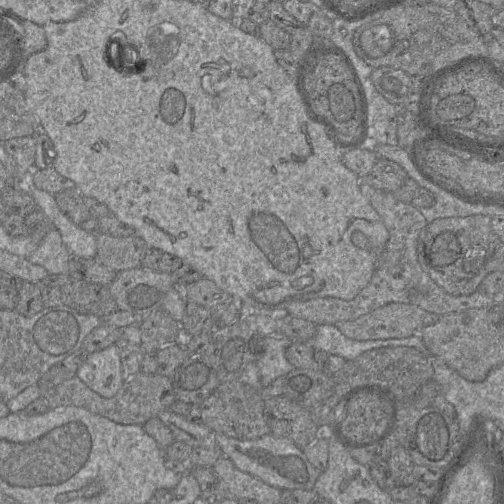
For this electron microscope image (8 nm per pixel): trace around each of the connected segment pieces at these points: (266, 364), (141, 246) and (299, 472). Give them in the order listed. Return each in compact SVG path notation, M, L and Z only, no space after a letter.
M282 335L265 337L264 353L256 362L260 371L262 387L270 385L278 377L285 377L295 369L285 356L285 351L292 342Z
M96 236L96 259L107 268L121 272L140 267L147 251L146 242L138 236Z
M215 433L215 439L222 455L230 459L240 471L280 490L314 489L319 472L310 464L303 451L290 439L271 433L255 440L238 440Z

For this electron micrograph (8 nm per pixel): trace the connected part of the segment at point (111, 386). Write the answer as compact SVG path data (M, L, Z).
M117 346L89 353L77 370L80 378L91 390L105 398L111 398L122 387L123 371Z

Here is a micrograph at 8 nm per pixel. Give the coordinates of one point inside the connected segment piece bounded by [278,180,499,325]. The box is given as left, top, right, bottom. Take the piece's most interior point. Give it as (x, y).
(398, 278)

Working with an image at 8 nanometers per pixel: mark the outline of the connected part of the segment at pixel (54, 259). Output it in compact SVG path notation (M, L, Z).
M56 228L51 229L38 248L27 258L29 262L44 267L49 275L64 274L69 270L70 253Z

